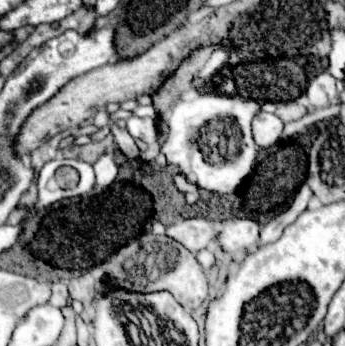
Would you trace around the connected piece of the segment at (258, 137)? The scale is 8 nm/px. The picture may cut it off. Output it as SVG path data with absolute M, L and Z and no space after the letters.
M261 112L253 120L253 136L261 148L271 148L283 134L283 120L277 114Z

